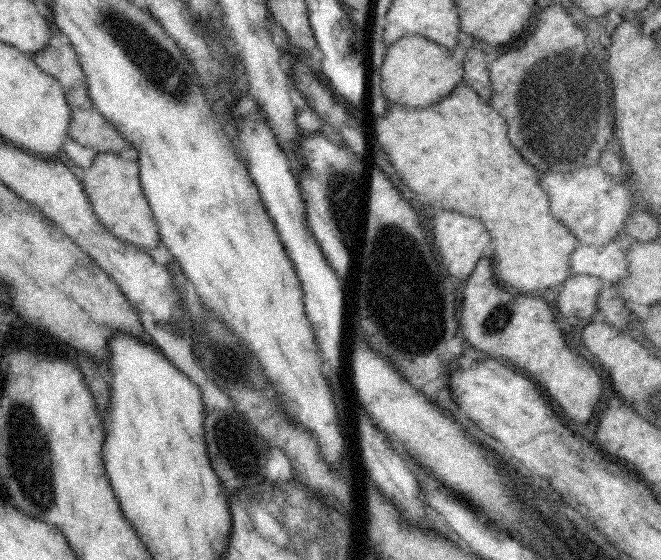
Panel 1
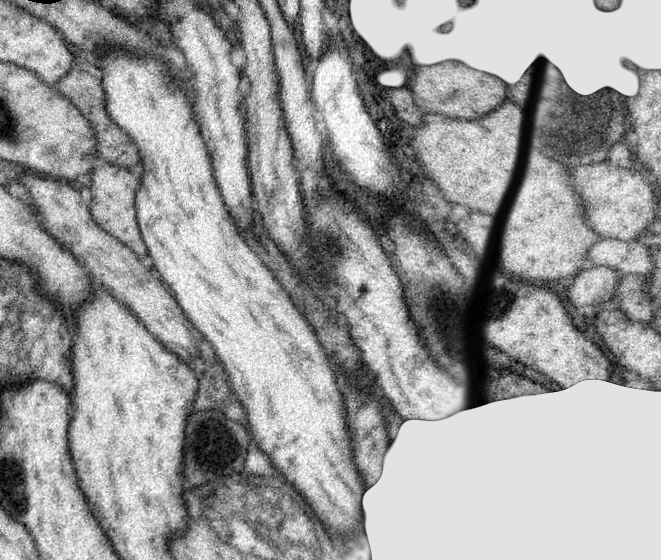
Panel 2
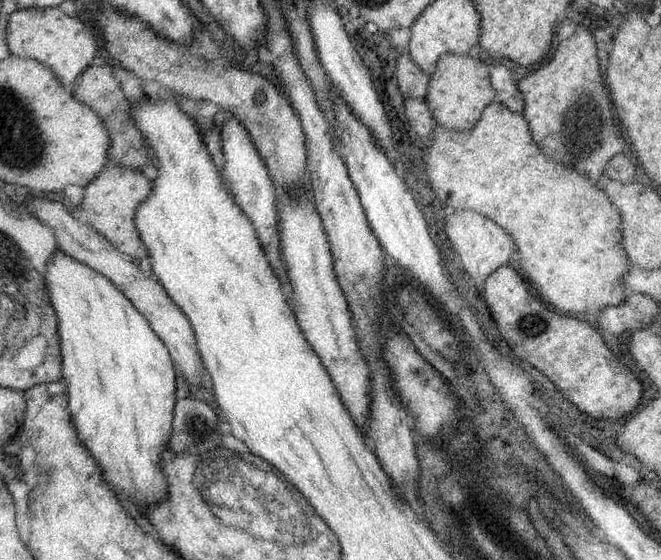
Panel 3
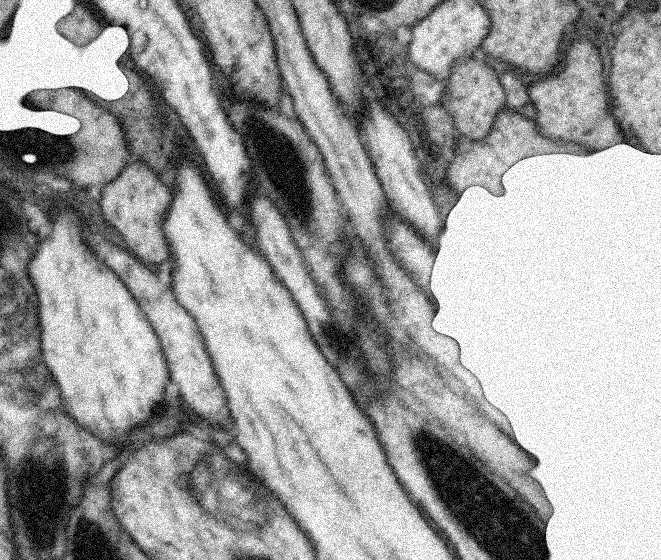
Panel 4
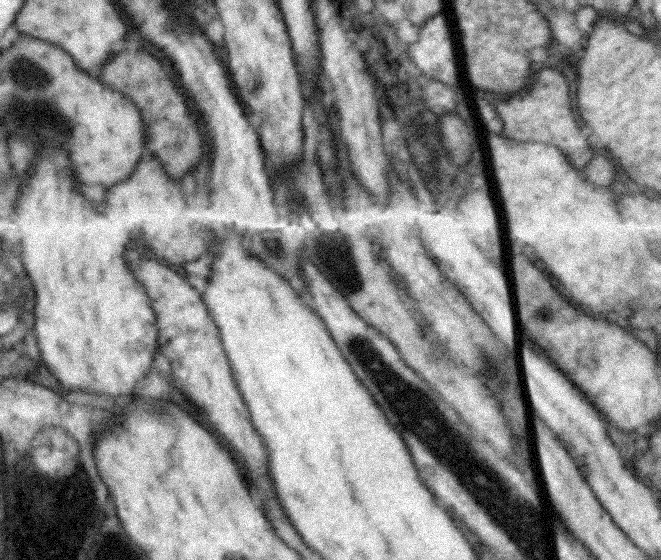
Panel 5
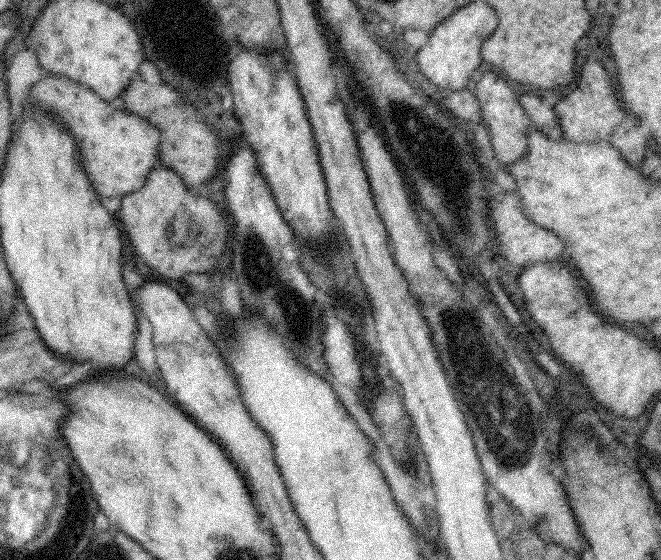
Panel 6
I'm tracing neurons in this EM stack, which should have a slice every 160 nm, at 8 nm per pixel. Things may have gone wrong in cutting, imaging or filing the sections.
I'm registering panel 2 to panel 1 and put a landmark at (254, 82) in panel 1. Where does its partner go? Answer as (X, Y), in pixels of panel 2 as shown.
(253, 94)

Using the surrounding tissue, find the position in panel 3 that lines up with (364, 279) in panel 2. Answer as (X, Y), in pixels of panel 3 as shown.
(344, 271)

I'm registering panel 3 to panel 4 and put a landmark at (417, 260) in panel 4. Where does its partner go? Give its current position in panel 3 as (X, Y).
(417, 265)

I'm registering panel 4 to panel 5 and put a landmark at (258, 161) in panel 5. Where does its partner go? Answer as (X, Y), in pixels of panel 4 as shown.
(255, 161)

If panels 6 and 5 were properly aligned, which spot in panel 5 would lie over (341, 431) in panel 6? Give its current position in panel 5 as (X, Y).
(358, 426)

